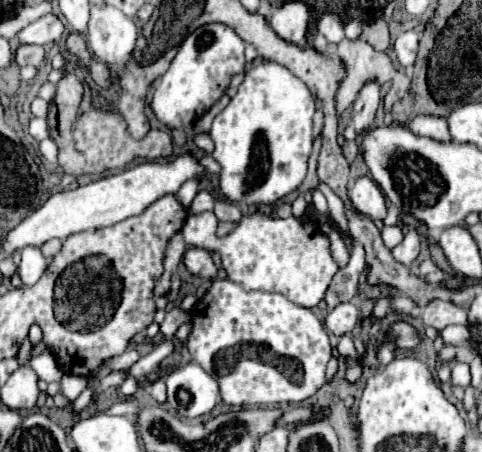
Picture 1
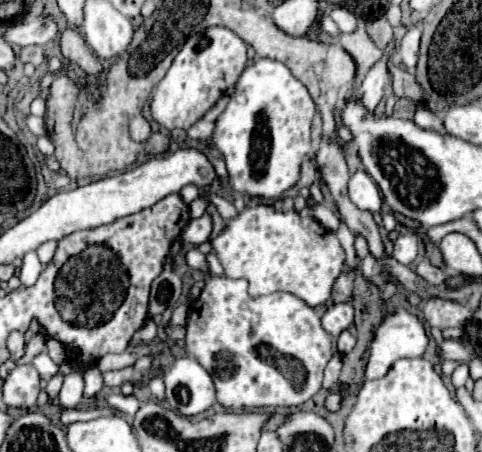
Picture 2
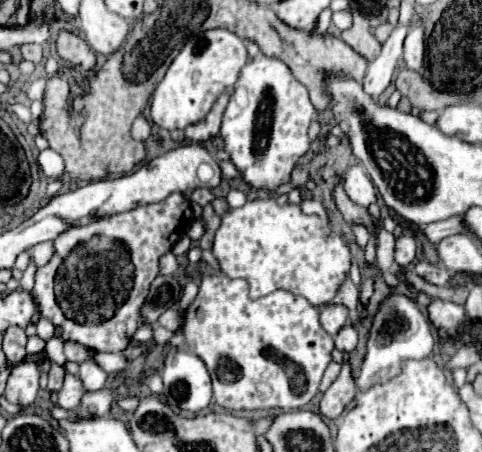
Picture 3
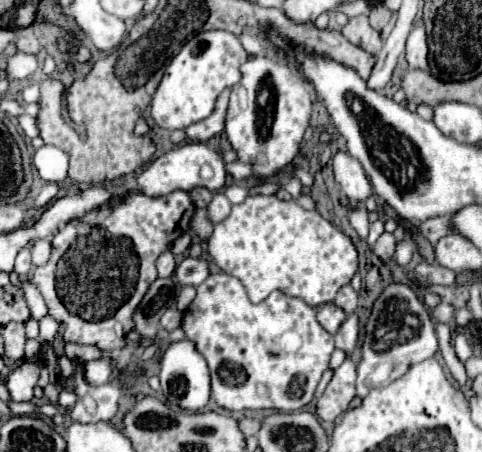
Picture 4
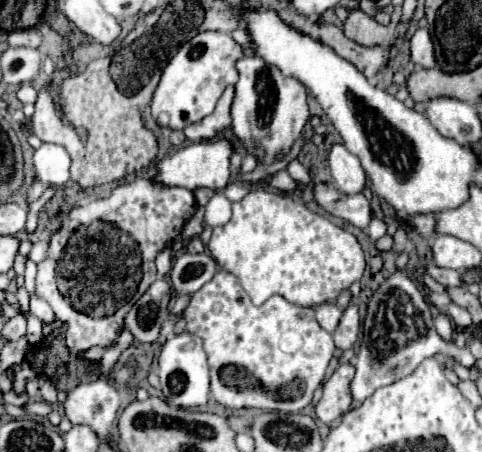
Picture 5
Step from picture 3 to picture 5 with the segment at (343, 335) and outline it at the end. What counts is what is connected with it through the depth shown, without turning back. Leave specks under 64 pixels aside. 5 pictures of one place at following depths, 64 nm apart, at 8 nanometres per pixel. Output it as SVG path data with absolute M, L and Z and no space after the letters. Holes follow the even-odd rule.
M354 302L348 304L348 308L344 310L342 318L340 318L340 324L334 332L334 344L336 348L340 350L346 350L346 348L352 348L356 338L358 338L358 332L360 332L360 314L358 314L358 306Z

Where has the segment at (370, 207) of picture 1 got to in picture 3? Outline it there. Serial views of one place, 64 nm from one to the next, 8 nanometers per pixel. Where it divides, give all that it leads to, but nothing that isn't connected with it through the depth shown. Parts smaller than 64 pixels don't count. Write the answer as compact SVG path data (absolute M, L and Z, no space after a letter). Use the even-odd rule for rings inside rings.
M356 162L354 166L346 168L346 172L342 174L342 180L344 180L344 190L346 194L350 196L352 202L356 202L358 206L368 206L372 202L376 202L376 188L374 184L370 182L368 174L364 172L362 164Z

